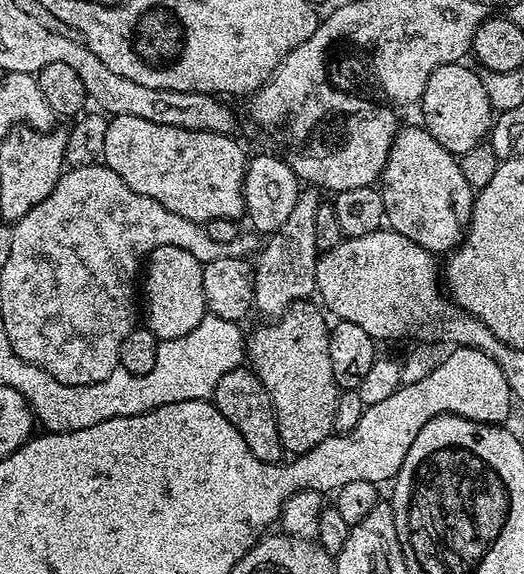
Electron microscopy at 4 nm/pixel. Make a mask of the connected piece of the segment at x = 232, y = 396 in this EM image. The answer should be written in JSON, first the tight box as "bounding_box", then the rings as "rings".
{"bounding_box":[211,365,286,463],"rings":[[[244,365],[230,369],[230,373],[218,381],[218,389],[214,389],[211,402],[215,403],[218,413],[222,413],[222,417],[226,417],[226,421],[230,421],[238,433],[242,433],[242,441],[246,441],[250,453],[254,453],[258,461],[280,463],[285,458],[286,452],[278,437],[278,421],[270,393],[266,393],[266,385],[262,385],[255,371]]]}

